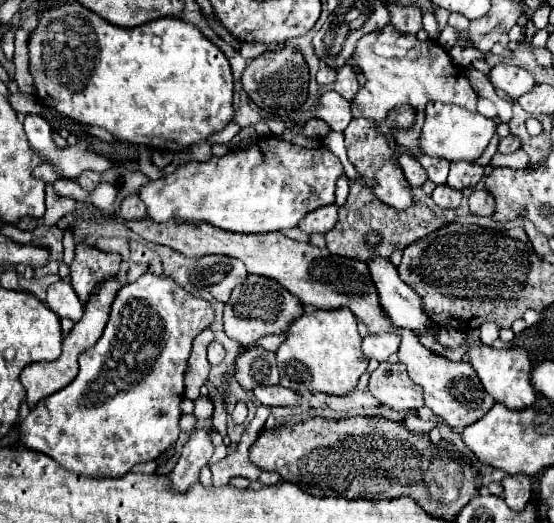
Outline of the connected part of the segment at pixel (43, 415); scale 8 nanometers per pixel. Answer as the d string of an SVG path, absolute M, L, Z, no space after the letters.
M142 274L136 282L130 282L130 284L124 284L116 298L114 298L114 304L112 304L112 310L110 310L110 320L106 324L106 330L104 334L100 336L100 340L96 342L94 348L86 350L80 354L78 362L80 362L80 372L78 376L74 378L72 384L68 384L66 388L62 388L60 392L40 400L28 414L28 418L20 424L20 444L28 446L28 448L34 448L34 450L40 450L44 454L48 454L50 458L54 458L58 464L62 464L66 470L70 472L76 472L76 474L98 474L98 476L122 476L126 474L134 464L138 462L148 462L148 460L154 460L158 458L170 444L174 444L180 436L180 428L178 428L178 420L182 416L180 412L180 402L184 398L184 372L188 368L188 358L190 358L190 350L192 350L192 342L194 338L206 330L210 324L214 322L214 308L208 300L200 298L200 296L194 296L190 294L188 290L184 290L178 282L174 282L174 278L170 276L156 276L156 274Z

